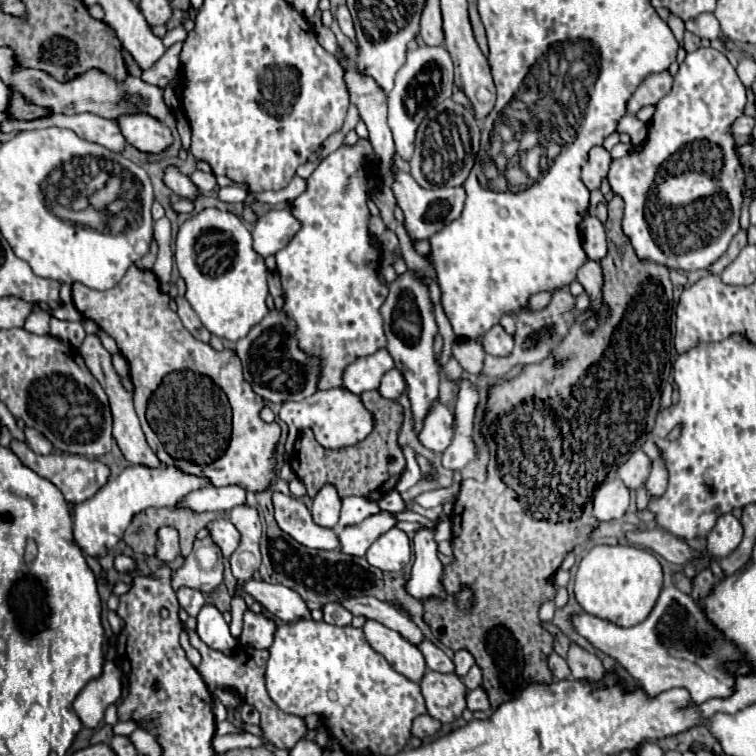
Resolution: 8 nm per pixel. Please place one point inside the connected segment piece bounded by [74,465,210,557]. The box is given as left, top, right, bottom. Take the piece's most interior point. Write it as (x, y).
(99, 522)

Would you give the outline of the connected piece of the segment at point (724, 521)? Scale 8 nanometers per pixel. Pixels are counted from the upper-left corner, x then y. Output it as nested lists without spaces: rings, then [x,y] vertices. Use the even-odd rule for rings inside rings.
[[[726,513],[716,519],[716,525],[712,527],[710,535],[706,535],[706,549],[716,559],[722,559],[730,551],[734,551],[740,541],[742,541],[742,525],[732,513]]]

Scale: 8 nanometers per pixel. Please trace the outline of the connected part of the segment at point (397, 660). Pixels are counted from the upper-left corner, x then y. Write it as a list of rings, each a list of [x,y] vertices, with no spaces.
[[[368,619],[362,629],[370,647],[378,651],[396,673],[402,673],[404,677],[416,683],[422,679],[422,675],[426,673],[426,663],[424,655],[416,645],[406,641],[400,633],[372,619]]]

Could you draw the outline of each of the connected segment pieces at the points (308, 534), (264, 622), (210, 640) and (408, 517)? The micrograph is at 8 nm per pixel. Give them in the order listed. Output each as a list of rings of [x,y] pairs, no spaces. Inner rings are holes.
[[[274,493],[274,515],[282,531],[292,535],[298,543],[312,549],[338,549],[340,541],[334,529],[320,527],[314,523],[308,507],[290,495]]]
[[[246,611],[244,613],[244,629],[240,635],[240,643],[242,645],[250,645],[254,649],[270,649],[272,641],[274,641],[274,633],[276,633],[276,623],[268,617],[264,617],[262,613],[252,613]]]
[[[206,603],[200,613],[198,613],[198,635],[200,639],[212,647],[212,649],[218,649],[218,651],[224,651],[226,655],[230,655],[234,651],[234,647],[238,645],[238,641],[230,635],[228,631],[228,623],[224,621],[222,613]]]
[[[411,510],[402,513],[393,513],[393,515],[396,517],[396,519],[398,519],[398,521],[419,522],[428,526],[429,528],[436,528],[436,524],[432,520],[426,519],[425,517],[422,517]]]

